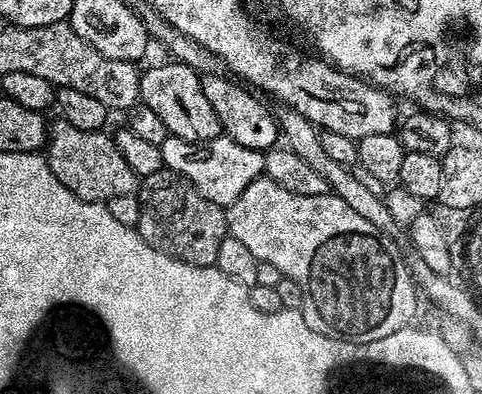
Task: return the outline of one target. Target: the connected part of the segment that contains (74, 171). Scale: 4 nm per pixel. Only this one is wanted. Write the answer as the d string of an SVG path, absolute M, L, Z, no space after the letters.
M58 120L55 126L53 123L49 127L44 157L52 168L52 176L56 176L68 192L80 196L80 200L104 204L112 200L112 196L128 196L138 192L138 174L128 168L128 160L120 156L120 148L116 148L113 137L102 130L76 128L64 120Z

